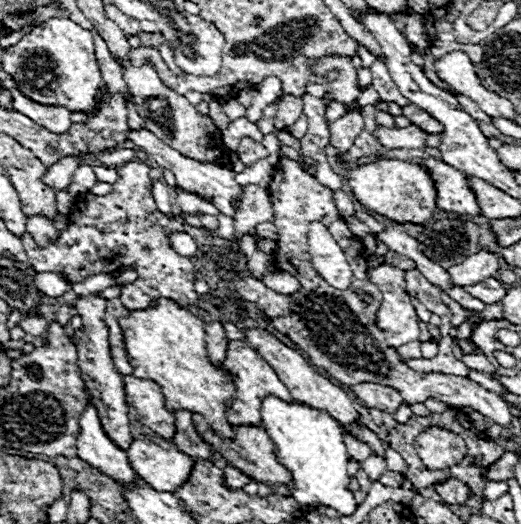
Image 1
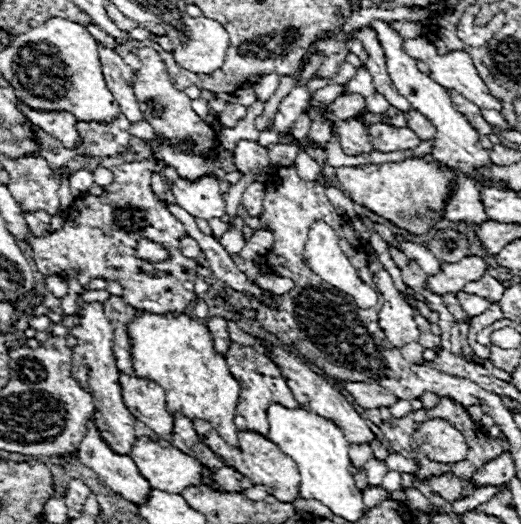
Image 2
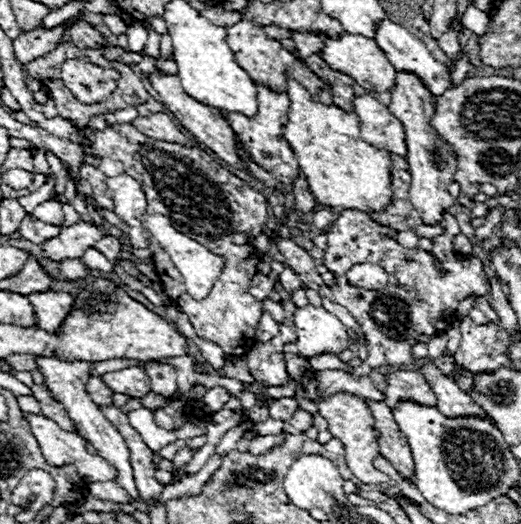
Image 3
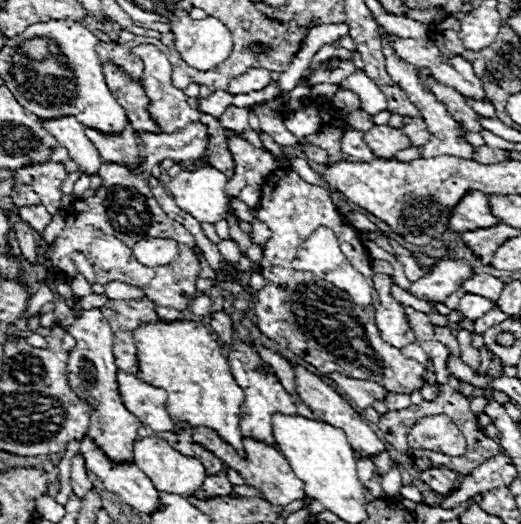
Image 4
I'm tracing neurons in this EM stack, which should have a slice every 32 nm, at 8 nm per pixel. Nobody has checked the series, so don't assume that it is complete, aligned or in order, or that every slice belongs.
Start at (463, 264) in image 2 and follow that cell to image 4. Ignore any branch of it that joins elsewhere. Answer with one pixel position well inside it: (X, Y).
(449, 276)

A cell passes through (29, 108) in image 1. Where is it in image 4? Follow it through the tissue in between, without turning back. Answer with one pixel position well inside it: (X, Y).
(68, 131)

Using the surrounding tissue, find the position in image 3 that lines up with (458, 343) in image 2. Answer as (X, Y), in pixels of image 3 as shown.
(66, 175)

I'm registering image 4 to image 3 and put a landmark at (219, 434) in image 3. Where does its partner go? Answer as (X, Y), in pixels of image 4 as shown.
(297, 89)

